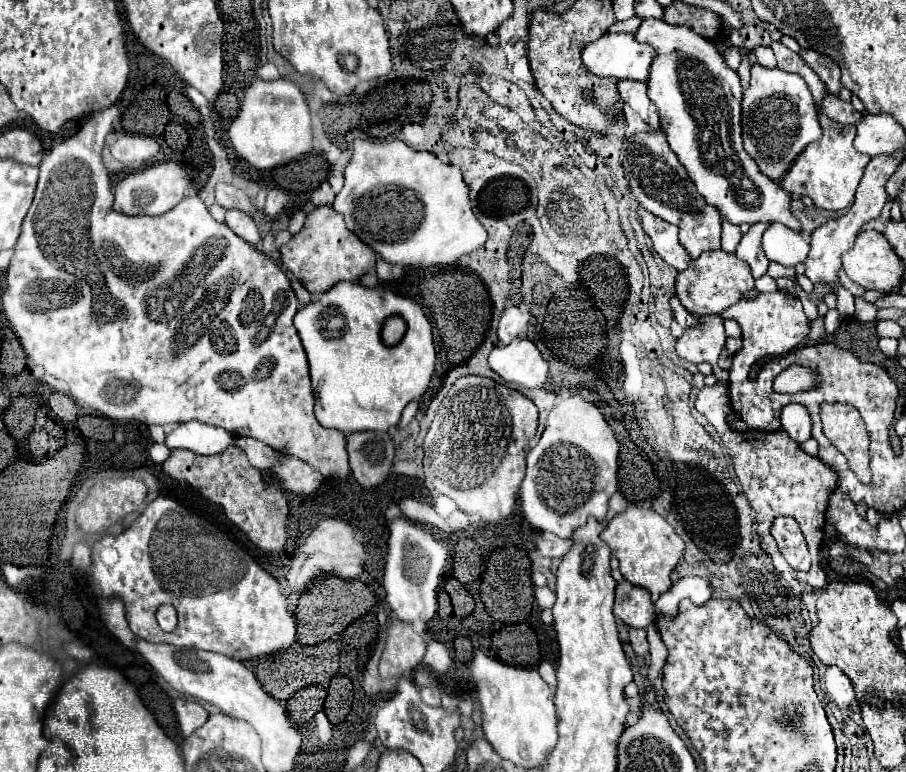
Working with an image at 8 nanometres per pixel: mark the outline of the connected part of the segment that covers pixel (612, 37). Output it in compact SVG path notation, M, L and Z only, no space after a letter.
M604 34L582 50L582 64L588 72L616 80L646 80L652 58L654 48L650 48L648 44L638 44L630 34Z

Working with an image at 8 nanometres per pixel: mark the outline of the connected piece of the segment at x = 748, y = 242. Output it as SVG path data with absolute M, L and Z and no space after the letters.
M754 224L750 226L750 230L742 236L738 248L736 248L736 256L744 262L750 264L752 268L752 276L754 278L760 278L768 272L768 260L766 260L766 254L762 252L762 234L766 230L768 224Z

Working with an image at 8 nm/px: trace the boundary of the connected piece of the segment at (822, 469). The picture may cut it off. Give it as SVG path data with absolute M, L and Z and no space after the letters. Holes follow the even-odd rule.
M724 384L704 386L700 390L696 410L700 414L704 414L710 424L716 426L724 446L728 448L728 452L732 456L736 476L742 484L742 490L744 490L750 506L756 512L756 530L758 530L758 534L766 546L766 554L772 558L774 568L780 572L780 576L784 580L794 578L800 582L812 582L812 586L816 590L824 588L828 582L826 582L826 574L820 568L818 552L820 552L820 544L824 538L828 498L836 486L836 472L832 468L828 468L822 460L812 458L802 448L798 448L798 444L794 444L794 440L790 440L790 436L784 430L776 430L776 432L760 432L760 430L734 432L726 424L722 426L722 420L726 420L726 406L730 406L730 398L728 398L728 388ZM776 516L794 516L798 520L802 532L806 532L808 550L812 554L810 572L794 572L786 564L786 560L782 558L782 554L776 548L776 542L770 534L770 526L772 526L772 520Z

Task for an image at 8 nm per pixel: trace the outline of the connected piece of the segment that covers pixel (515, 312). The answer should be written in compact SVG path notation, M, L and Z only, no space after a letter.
M516 306L506 308L500 318L500 326L498 326L500 344L510 344L514 338L518 338L524 332L528 320L530 320L530 314L520 312L520 308Z

